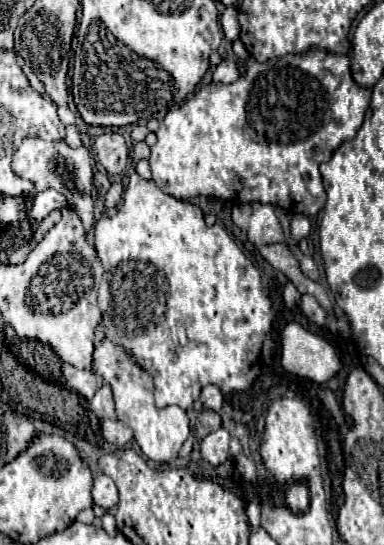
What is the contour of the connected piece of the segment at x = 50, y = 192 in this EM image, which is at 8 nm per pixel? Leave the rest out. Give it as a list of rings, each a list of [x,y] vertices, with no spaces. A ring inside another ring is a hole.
[[[47,189],[35,195],[33,199],[33,207],[31,207],[31,217],[35,221],[45,219],[53,209],[63,209],[67,207],[67,199],[63,199],[63,195],[59,195],[59,191],[55,189]]]

